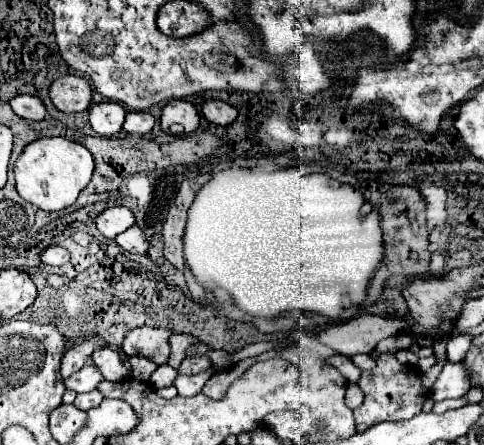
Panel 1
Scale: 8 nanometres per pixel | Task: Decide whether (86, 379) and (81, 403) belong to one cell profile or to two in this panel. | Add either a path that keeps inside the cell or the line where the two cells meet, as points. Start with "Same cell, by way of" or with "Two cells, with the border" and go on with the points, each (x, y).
Two cells, with the border (74, 395), (89, 393), (90, 391), (94, 391), (94, 389), (98, 388)

